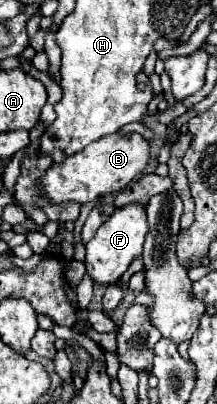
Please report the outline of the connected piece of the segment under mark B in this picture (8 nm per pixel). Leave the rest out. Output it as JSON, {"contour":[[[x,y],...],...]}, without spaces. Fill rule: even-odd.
{"contour":[[[116,132],[114,136],[104,136],[102,140],[96,140],[82,152],[76,152],[74,156],[66,158],[62,164],[52,164],[42,176],[42,186],[52,202],[70,200],[84,204],[96,200],[98,196],[120,192],[136,176],[142,174],[148,162],[150,162],[150,142],[144,136],[140,136],[138,132],[132,134]]]}

